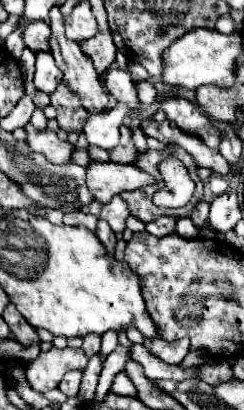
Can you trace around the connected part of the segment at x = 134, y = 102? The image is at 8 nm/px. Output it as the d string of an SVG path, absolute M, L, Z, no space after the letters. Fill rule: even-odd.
M110 69L108 79L104 79L104 87L114 99L126 103L134 111L140 111L140 99L138 99L136 83L132 81L132 75L128 71Z

